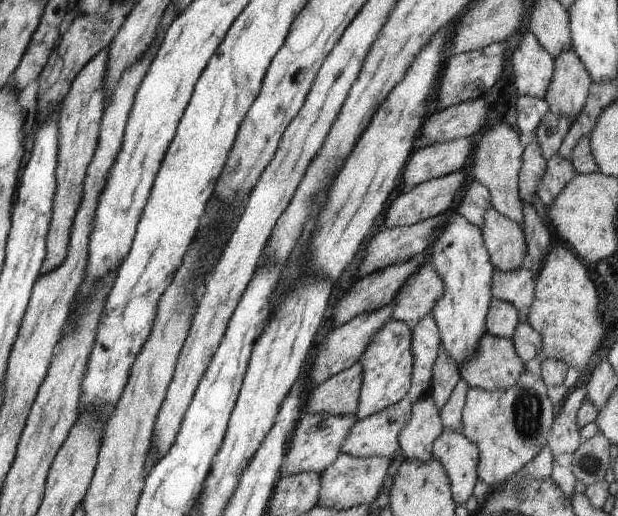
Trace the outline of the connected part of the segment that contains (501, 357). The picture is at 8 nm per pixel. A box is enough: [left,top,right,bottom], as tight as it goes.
[459,334,526,391]

